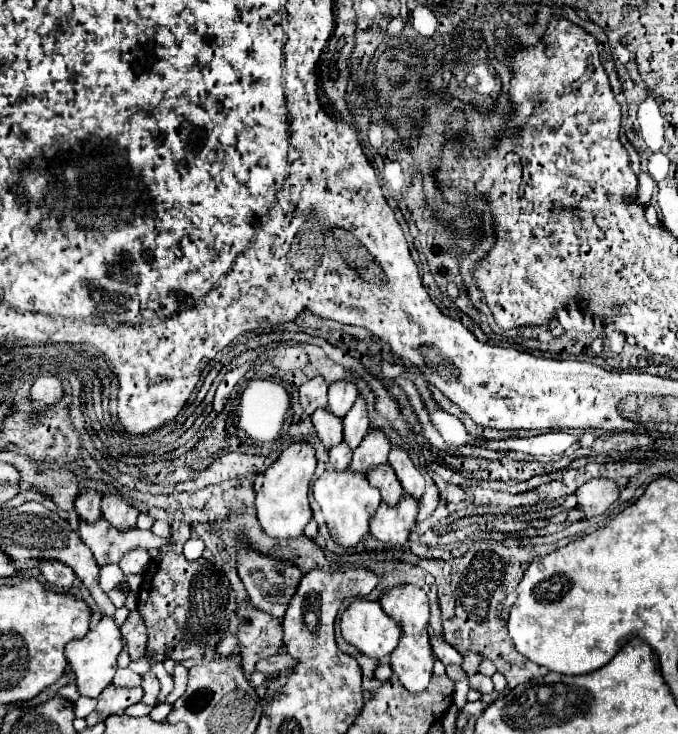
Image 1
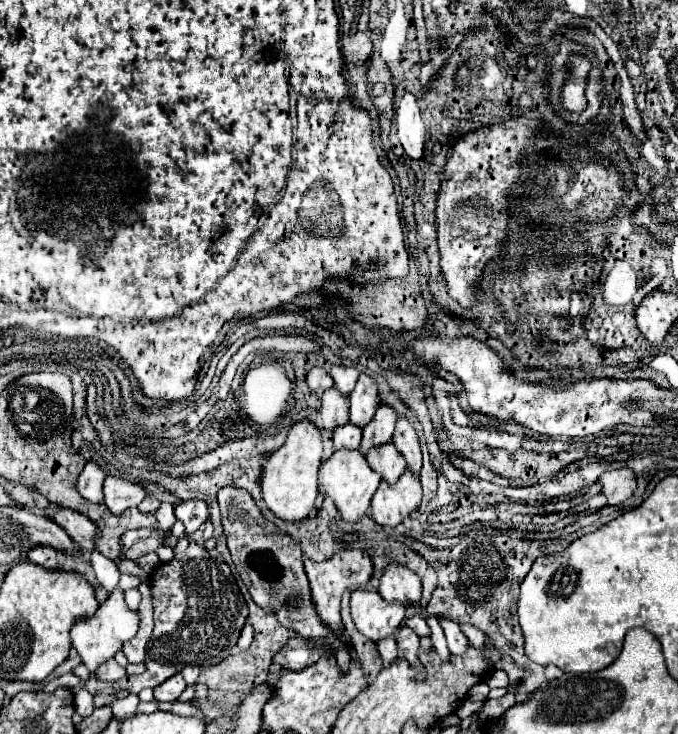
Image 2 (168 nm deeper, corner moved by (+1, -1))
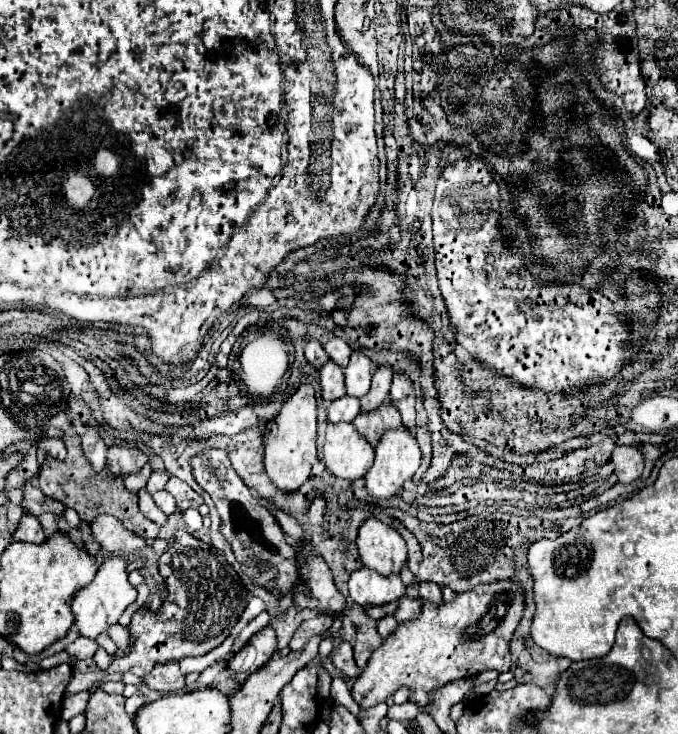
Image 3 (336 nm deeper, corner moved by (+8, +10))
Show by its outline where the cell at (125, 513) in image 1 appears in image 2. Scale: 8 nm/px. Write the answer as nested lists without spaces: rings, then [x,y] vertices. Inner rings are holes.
[[[123,477],[105,479],[105,505],[113,515],[121,515],[129,507],[137,507],[145,499],[147,491],[141,483]]]

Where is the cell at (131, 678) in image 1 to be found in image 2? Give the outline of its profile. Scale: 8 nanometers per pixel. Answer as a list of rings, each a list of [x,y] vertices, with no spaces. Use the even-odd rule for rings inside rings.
[[[109,659],[107,663],[101,663],[101,667],[97,669],[95,677],[101,681],[117,681],[125,675],[125,667],[121,667],[115,659]]]

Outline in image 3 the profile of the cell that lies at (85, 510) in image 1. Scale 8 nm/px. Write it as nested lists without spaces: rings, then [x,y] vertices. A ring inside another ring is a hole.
[[[86,424],[86,434],[82,436],[82,450],[86,454],[86,458],[90,460],[92,464],[92,470],[98,474],[102,472],[104,468],[104,462],[106,462],[106,444],[98,432],[96,426],[88,426]]]

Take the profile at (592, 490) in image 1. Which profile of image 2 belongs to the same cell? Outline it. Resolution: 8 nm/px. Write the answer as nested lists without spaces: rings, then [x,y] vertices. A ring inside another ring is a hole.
[[[615,469],[603,473],[599,483],[607,495],[607,505],[619,505],[635,493],[637,475],[631,469]]]

